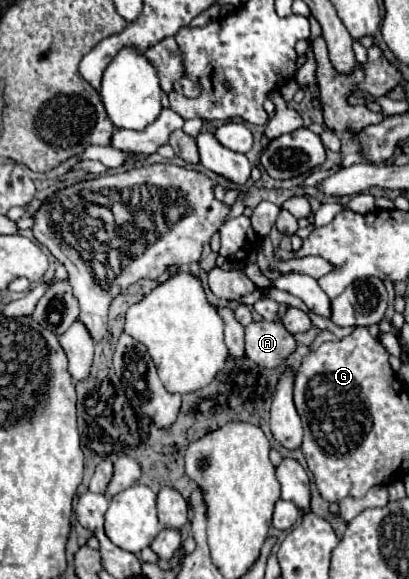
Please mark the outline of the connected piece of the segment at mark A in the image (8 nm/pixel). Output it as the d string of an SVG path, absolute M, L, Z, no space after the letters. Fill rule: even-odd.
M251 322L245 326L247 358L263 368L281 368L297 342L281 322Z

